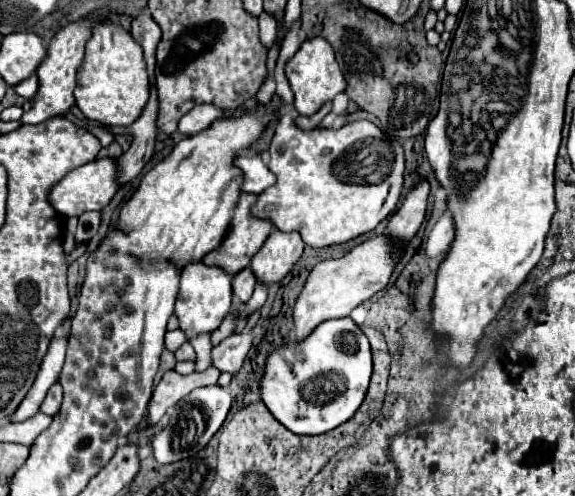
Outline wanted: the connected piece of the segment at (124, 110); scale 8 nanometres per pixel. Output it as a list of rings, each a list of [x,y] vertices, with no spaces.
[[[113,22],[95,26],[93,36],[87,42],[85,60],[79,70],[79,84],[75,88],[75,102],[77,102],[79,110],[85,114],[85,118],[95,120],[103,126],[131,126],[143,112],[147,98],[149,98],[149,80],[147,80],[145,58],[143,58],[141,46],[131,38],[131,34],[127,30],[123,30],[121,26],[117,26]]]

